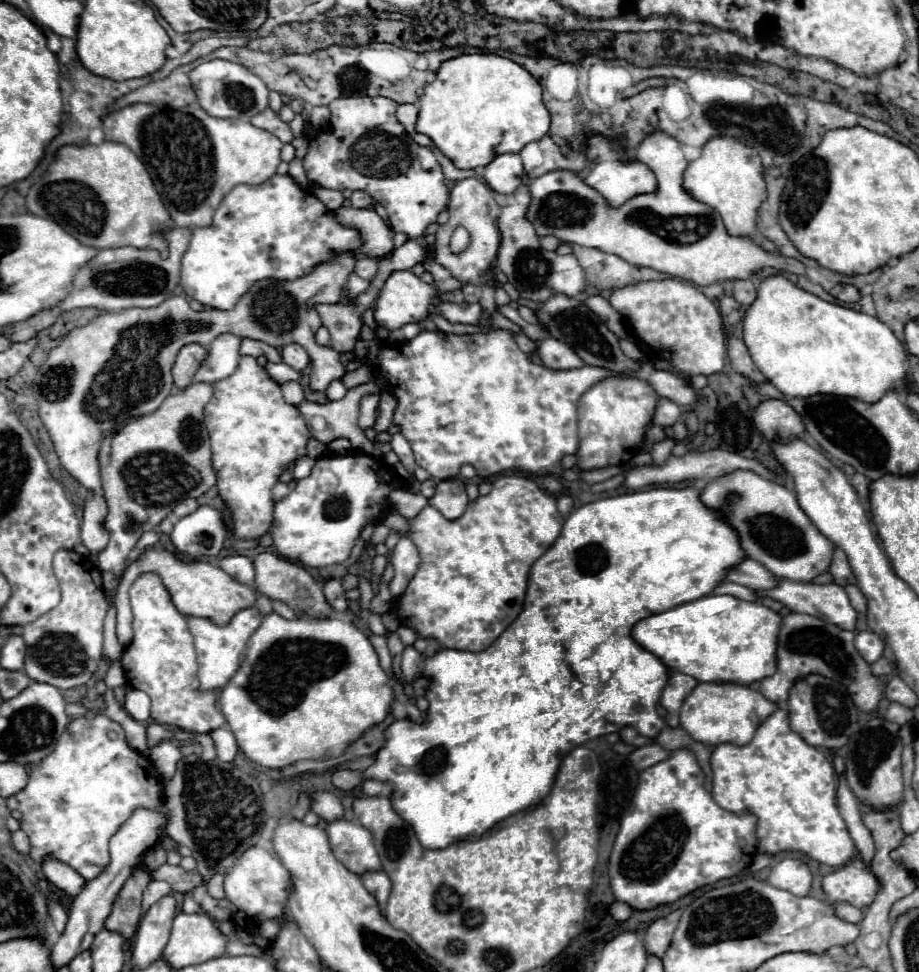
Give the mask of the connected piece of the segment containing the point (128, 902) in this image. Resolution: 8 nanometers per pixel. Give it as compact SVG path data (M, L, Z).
M142 870L132 872L132 876L126 880L126 884L122 886L122 890L116 896L110 916L106 918L108 930L120 932L122 936L126 936L126 940L134 936L134 930L142 916L142 908L140 908L142 892L150 880L152 878L148 872L142 872Z

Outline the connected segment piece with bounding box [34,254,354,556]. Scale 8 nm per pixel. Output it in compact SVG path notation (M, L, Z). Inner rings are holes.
M340 254L332 264L320 264L308 276L292 282L274 284L274 280L262 280L260 290L246 292L232 310L194 312L184 296L172 296L158 308L128 308L116 314L104 314L90 324L72 330L62 344L48 354L48 360L38 368L34 378L34 398L60 464L86 488L80 538L90 556L96 556L94 552L104 550L108 544L106 528L102 524L108 508L102 494L98 462L98 450L106 428L154 412L174 388L170 370L180 348L192 342L208 346L224 332L234 332L240 338L262 340L274 348L298 342L310 354L310 388L324 392L326 386L332 380L340 380L346 370L338 352L318 346L314 340L314 334L320 328L320 316L314 310L314 304L324 300L336 304L342 300L346 280L352 272L354 254ZM162 346L164 366L158 364Z

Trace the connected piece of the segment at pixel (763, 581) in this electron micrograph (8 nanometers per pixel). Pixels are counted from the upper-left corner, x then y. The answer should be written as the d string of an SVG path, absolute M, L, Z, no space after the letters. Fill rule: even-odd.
M744 558L740 564L730 568L724 580L742 584L750 590L766 590L766 588L776 586L776 578L770 572L766 572L766 568L762 568L762 564L758 564L756 560L750 560L750 558Z

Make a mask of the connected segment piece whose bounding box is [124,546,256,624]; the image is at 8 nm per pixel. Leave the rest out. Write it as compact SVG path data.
M148 546L138 556L138 560L134 560L128 566L128 572L124 576L124 586L130 586L144 570L156 570L164 588L170 594L172 604L184 616L200 616L200 618L208 618L216 624L226 624L238 610L250 608L256 602L254 588L238 584L234 578L230 578L226 572L222 572L222 568L218 568L216 564L210 564L204 560L186 560L186 558L180 558L174 552L158 548L158 546Z

